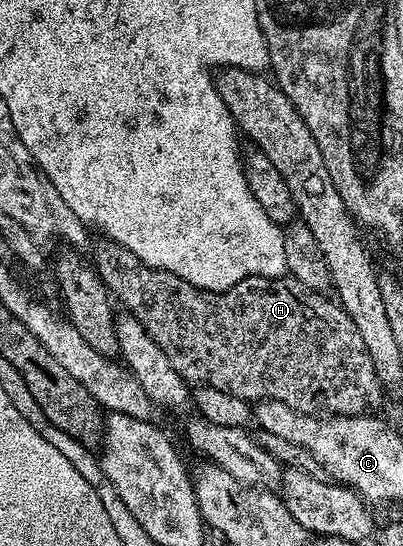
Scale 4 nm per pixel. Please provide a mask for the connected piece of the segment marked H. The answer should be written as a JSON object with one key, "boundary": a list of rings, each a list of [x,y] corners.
{"boundary":[[[101,241],[101,244],[93,251],[91,263],[97,270],[97,276],[108,287],[110,296],[120,306],[122,303],[125,306],[122,308],[128,314],[135,316],[139,321],[139,325],[143,325],[143,329],[147,329],[147,333],[151,333],[151,341],[155,341],[155,345],[159,345],[159,349],[163,349],[163,353],[167,353],[167,361],[171,361],[171,365],[175,365],[175,373],[182,375],[186,383],[190,385],[214,387],[222,390],[223,393],[233,394],[237,398],[248,401],[274,399],[291,409],[302,411],[304,415],[315,415],[318,417],[324,415],[364,415],[366,412],[376,412],[376,407],[381,403],[383,385],[377,379],[375,365],[371,365],[371,353],[367,353],[367,345],[363,345],[363,337],[359,337],[359,329],[355,329],[355,321],[351,321],[351,317],[347,317],[347,313],[341,308],[340,303],[326,297],[320,291],[307,289],[295,278],[267,279],[263,276],[255,275],[247,279],[238,279],[233,287],[204,291],[187,281],[183,281],[183,277],[175,277],[175,273],[161,271],[158,267],[148,267],[146,263],[139,261],[139,257],[135,257],[135,253],[123,249],[112,241]]]}

